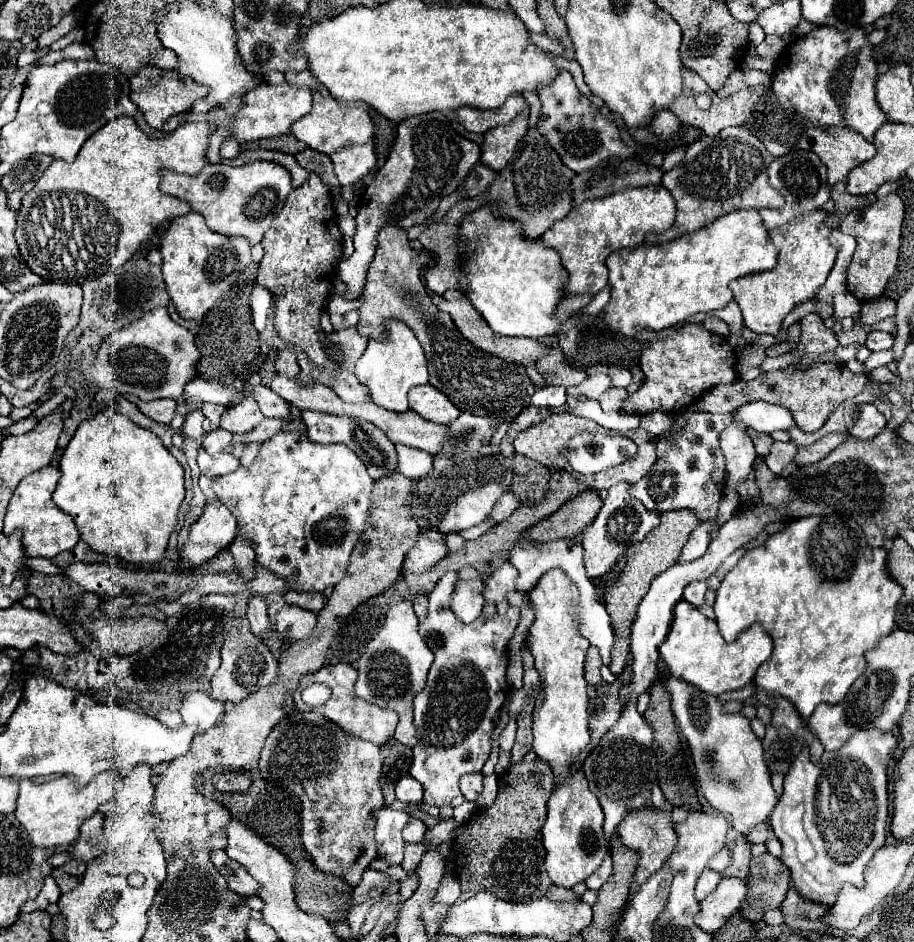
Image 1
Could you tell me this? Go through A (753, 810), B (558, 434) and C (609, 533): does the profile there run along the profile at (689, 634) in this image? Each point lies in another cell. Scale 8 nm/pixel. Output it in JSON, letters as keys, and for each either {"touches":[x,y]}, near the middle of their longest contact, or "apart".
{"A":{"touches":[692,686]},"B":"apart","C":"apart"}

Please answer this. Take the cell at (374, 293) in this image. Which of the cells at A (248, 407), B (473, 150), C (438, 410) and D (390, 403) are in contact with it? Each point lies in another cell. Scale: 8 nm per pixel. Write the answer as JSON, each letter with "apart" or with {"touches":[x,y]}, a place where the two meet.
{"A":"apart","B":{"touches":[375,252]},"C":{"touches":[446,396]},"D":{"touches":[422,348]}}

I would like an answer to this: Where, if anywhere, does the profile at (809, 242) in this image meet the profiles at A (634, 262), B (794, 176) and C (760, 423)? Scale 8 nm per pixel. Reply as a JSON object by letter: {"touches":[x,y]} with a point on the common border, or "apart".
{"A":{"touches":[756,272]},"B":{"touches":[798,217]},"C":"apart"}

